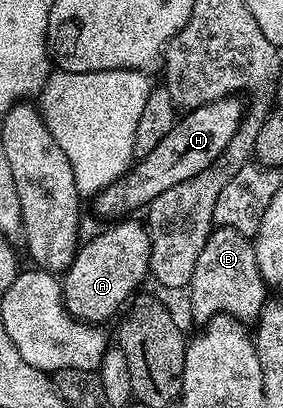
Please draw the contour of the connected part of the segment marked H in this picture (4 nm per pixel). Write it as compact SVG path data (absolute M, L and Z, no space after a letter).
M239 96L223 97L217 101L206 103L197 109L189 109L177 120L162 143L145 157L139 158L124 176L120 177L110 187L96 194L94 204L96 213L108 219L124 219L135 209L143 210L151 205L162 191L170 191L170 187L178 187L178 183L186 183L186 179L194 179L206 167L210 167L226 151L226 147L240 130L240 123L244 119L246 105Z

